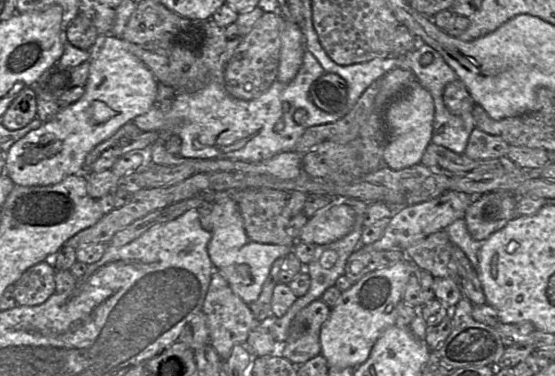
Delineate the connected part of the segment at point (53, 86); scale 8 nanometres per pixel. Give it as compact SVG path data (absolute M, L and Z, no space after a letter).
M89 62L74 67L64 67L59 63L52 65L31 86L36 97L61 100L68 105L76 102L85 91Z

